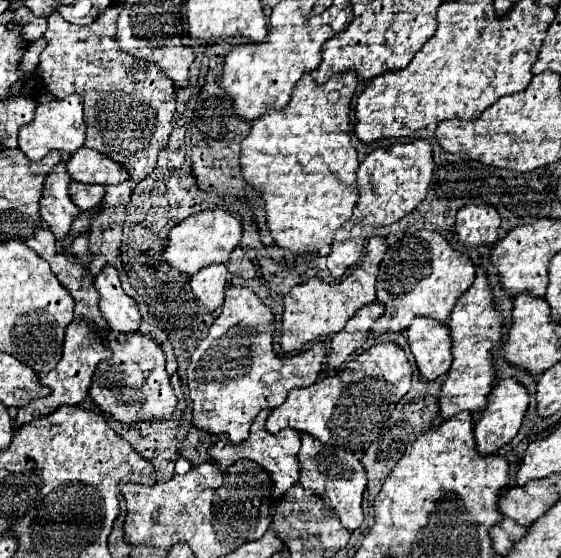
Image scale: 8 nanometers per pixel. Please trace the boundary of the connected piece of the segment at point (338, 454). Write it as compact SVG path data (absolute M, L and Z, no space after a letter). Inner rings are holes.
M302 433L302 449L298 453L300 459L300 485L304 489L312 489L322 501L336 511L342 525L350 531L356 531L362 525L362 493L366 491L366 473L362 463L354 457L354 453L344 449L334 449L318 443L318 439Z

